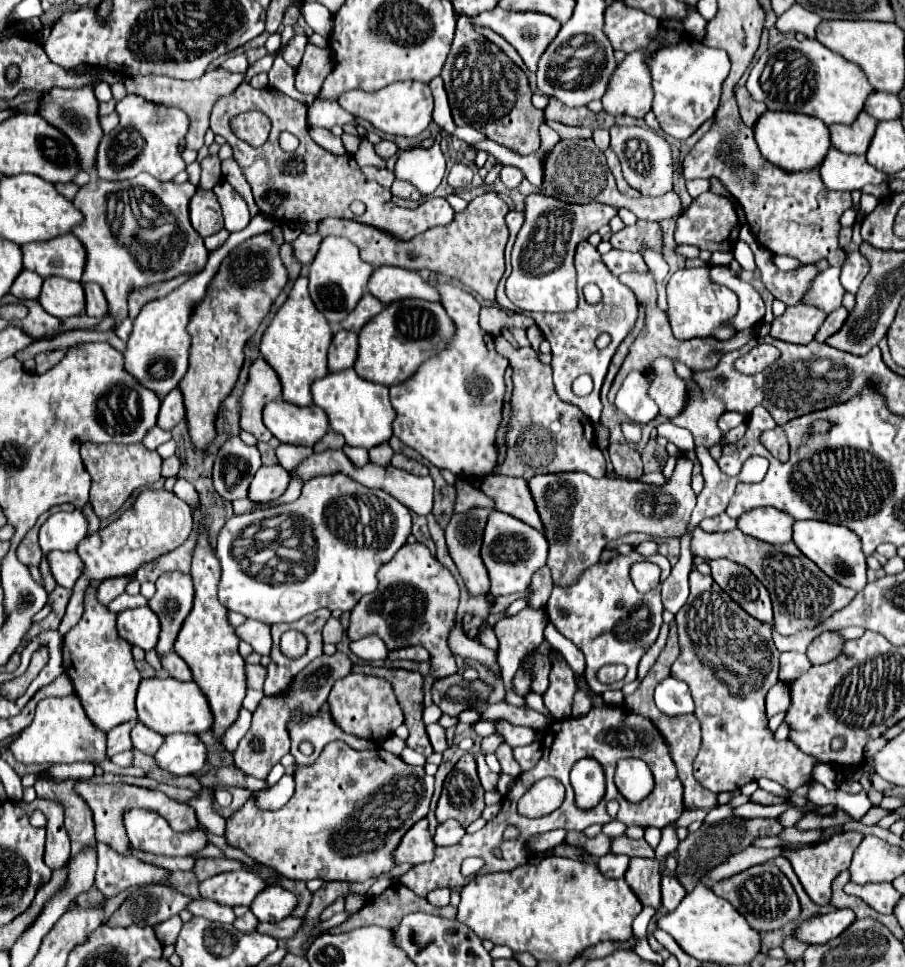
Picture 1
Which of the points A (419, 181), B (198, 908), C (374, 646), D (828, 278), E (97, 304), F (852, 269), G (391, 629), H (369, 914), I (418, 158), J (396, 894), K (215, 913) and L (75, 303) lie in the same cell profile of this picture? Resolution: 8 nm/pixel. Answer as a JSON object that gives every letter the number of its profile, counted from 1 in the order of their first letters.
{"A":1,"B":2,"C":3,"D":4,"E":5,"F":6,"G":7,"H":8,"I":1,"J":8,"K":2,"L":9}

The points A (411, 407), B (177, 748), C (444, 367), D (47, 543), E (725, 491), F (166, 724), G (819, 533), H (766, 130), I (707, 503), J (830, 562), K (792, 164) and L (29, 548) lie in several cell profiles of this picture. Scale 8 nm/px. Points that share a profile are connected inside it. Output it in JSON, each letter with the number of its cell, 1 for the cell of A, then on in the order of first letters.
{"A":1,"B":2,"C":1,"D":3,"E":4,"F":5,"G":6,"H":7,"I":4,"J":6,"K":7,"L":8}

